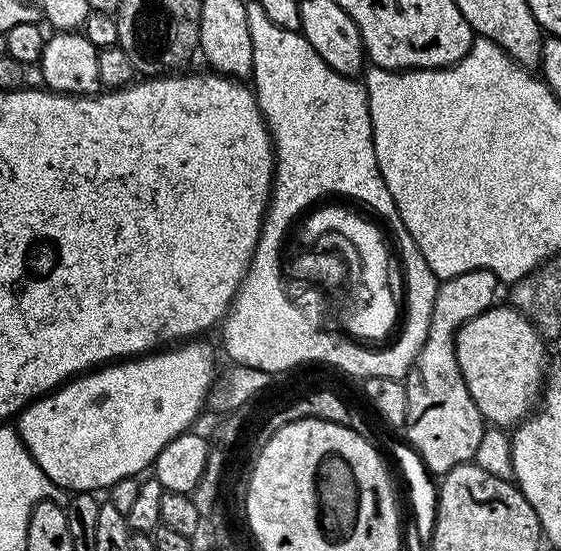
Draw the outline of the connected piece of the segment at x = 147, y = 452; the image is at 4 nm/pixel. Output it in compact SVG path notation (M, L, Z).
M190 339L177 347L103 364L59 385L53 393L31 401L21 410L16 418L18 437L32 459L36 459L40 471L48 475L50 484L62 491L94 493L98 489L109 490L111 485L125 477L145 474L160 451L164 451L172 439L187 432L193 426L190 424L201 415L202 408L207 408L216 380L216 368L214 349L202 340L206 339Z

